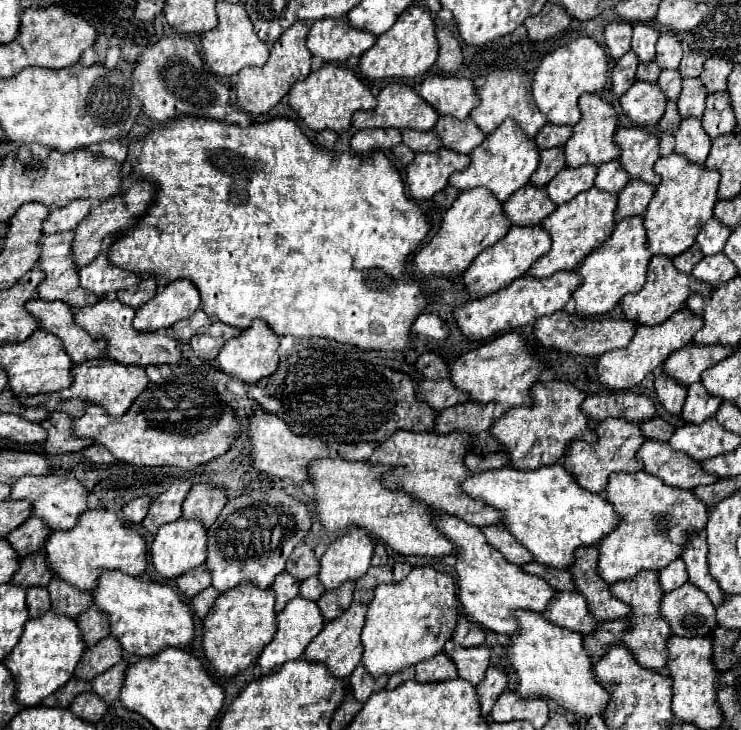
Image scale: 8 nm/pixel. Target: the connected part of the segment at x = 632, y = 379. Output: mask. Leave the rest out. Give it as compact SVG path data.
M680 309L678 313L674 313L668 321L660 323L660 325L638 325L636 329L636 337L622 349L616 351L608 351L598 359L598 377L600 383L604 383L610 389L630 389L634 385L638 385L646 375L650 375L656 367L660 367L670 353L678 351L680 347L688 345L694 335L702 329L702 319L698 315L694 315L690 309Z

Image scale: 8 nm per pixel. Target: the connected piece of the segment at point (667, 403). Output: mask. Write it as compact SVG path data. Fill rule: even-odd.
M666 373L656 375L654 387L658 393L658 401L664 405L664 409L674 415L680 415L684 399L686 399L686 387L682 387L674 379L670 379Z

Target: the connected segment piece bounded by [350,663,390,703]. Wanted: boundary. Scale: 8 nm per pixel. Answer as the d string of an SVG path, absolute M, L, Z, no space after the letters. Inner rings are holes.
M360 663L360 665L354 669L354 673L350 675L350 685L352 685L352 689L354 689L356 701L366 703L366 699L368 699L372 693L382 691L382 689L386 687L388 677L390 677L390 675L384 675L384 677L372 677L372 675L364 669L364 665Z

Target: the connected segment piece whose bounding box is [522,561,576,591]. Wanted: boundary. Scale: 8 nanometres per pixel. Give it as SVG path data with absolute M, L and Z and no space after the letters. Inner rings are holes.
M536 561L528 563L522 567L526 573L530 575L538 575L542 577L544 581L548 581L554 589L560 589L560 591L576 591L574 585L572 585L572 577L568 577L568 569L554 569L554 567L548 567L548 565L540 565Z

